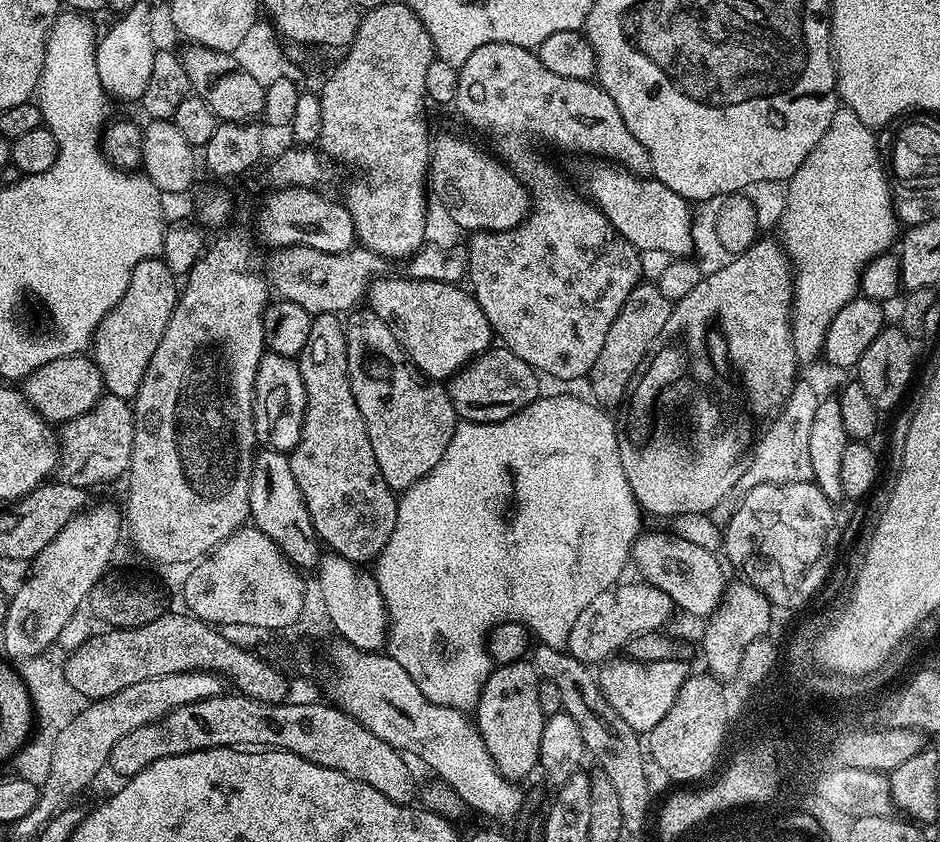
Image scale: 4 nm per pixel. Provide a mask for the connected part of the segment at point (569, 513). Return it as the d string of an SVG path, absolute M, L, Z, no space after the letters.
M544 394L534 402L530 402L530 406L526 406L521 412L514 414L510 418L506 418L502 422L479 424L478 422L465 420L460 422L454 430L453 437L450 438L449 445L446 446L446 452L442 454L441 461L422 479L414 482L413 485L402 492L396 506L396 521L394 522L394 530L390 534L390 542L386 542L386 546L374 561L374 575L378 584L378 590L381 591L382 598L385 602L385 610L388 614L387 655L392 656L394 662L398 662L398 666L402 666L402 670L406 670L406 674L410 674L410 678L414 678L414 686L418 686L418 690L422 690L422 694L426 694L426 698L430 702L434 702L438 706L456 708L459 712L465 714L471 713L478 702L482 686L488 680L488 675L492 673L494 667L494 661L488 655L488 645L486 643L486 637L491 629L495 628L498 624L523 624L539 643L563 649L567 645L568 639L570 638L570 630L573 629L574 622L578 619L578 614L581 614L582 610L586 606L589 606L590 602L593 602L598 594L602 594L603 591L608 589L616 588L618 581L621 579L619 576L624 572L624 567L629 567L632 544L642 532L642 527L640 528L642 513L640 503L636 501L634 496L634 490L630 490L630 482L626 482L626 470L622 466L622 457L620 456L620 449L622 447L621 437L620 440L616 437L616 424L607 415L611 416L603 407L593 403L591 399L585 398L585 400L579 400L576 396L547 396L547 394Z

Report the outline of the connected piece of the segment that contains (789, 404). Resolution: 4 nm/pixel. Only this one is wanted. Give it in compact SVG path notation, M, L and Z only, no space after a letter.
M804 378L797 379L792 385L792 392L788 396L783 408L779 409L771 417L768 429L763 429L762 435L755 441L754 449L750 454L748 467L744 469L739 487L749 490L759 484L788 484L802 483L812 480L812 471L810 470L810 429L814 423L814 414L818 411L822 396L816 393L816 388L810 381Z

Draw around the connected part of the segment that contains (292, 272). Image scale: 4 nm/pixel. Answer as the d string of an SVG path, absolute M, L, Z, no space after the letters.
M293 244L291 248L277 248L271 254L266 271L271 291L279 299L294 302L313 314L351 312L367 297L372 281L383 277L386 272L384 257L363 246L353 246L342 254L326 254L304 244Z

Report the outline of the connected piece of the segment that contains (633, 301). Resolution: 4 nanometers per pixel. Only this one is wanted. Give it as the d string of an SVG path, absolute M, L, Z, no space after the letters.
M656 283L637 284L630 298L622 306L618 318L614 318L614 326L610 326L606 342L602 342L602 351L586 377L587 383L592 383L590 396L597 405L612 410L620 399L620 403L625 399L638 369L652 350L652 343L660 338L662 326L666 326L666 318L670 318L672 313L672 306L673 301L668 300L662 290L658 290Z

